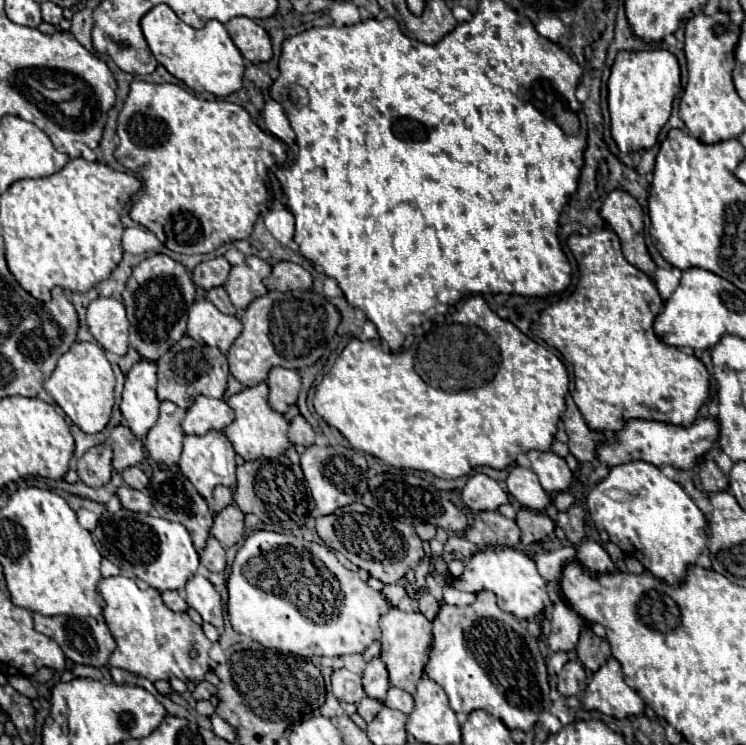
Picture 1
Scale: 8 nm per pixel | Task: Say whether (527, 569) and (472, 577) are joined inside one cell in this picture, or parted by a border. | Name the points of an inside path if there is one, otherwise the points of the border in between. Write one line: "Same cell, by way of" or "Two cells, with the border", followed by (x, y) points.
Same cell, by way of (525, 567)

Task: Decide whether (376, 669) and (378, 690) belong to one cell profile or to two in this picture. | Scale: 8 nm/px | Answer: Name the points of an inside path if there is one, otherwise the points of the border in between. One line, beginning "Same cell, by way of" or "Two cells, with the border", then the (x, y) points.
Same cell, by way of (380, 679)

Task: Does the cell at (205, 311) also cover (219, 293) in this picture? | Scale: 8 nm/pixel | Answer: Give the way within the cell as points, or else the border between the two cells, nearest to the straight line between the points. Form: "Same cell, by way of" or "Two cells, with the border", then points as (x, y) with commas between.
Two cells, with the border (205, 297), (207, 300), (210, 300), (223, 314), (231, 316), (239, 315)

